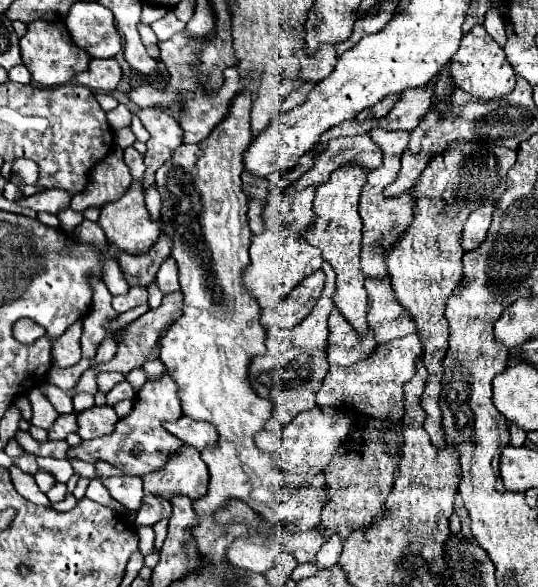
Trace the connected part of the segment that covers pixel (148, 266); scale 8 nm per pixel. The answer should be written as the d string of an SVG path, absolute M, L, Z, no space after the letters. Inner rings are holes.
M160 235L160 241L146 255L130 257L130 255L118 251L116 261L130 287L148 287L156 279L158 267L162 265L162 261L168 255L170 255L170 241L168 241L168 237Z

